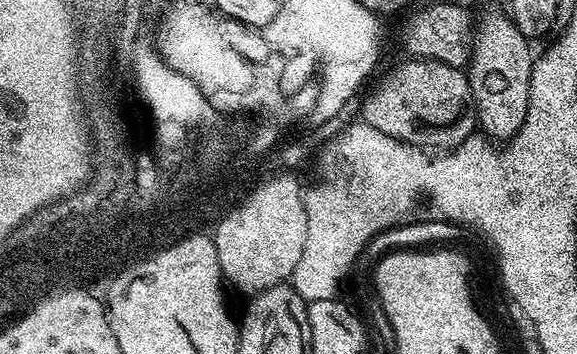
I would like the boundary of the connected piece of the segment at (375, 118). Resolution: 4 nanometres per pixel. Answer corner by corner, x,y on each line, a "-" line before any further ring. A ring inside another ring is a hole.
404,59
393,73
386,74
380,86
365,99
359,120
374,127
374,131
382,131
382,135
432,151
455,150
478,129
467,72
444,62
423,59

